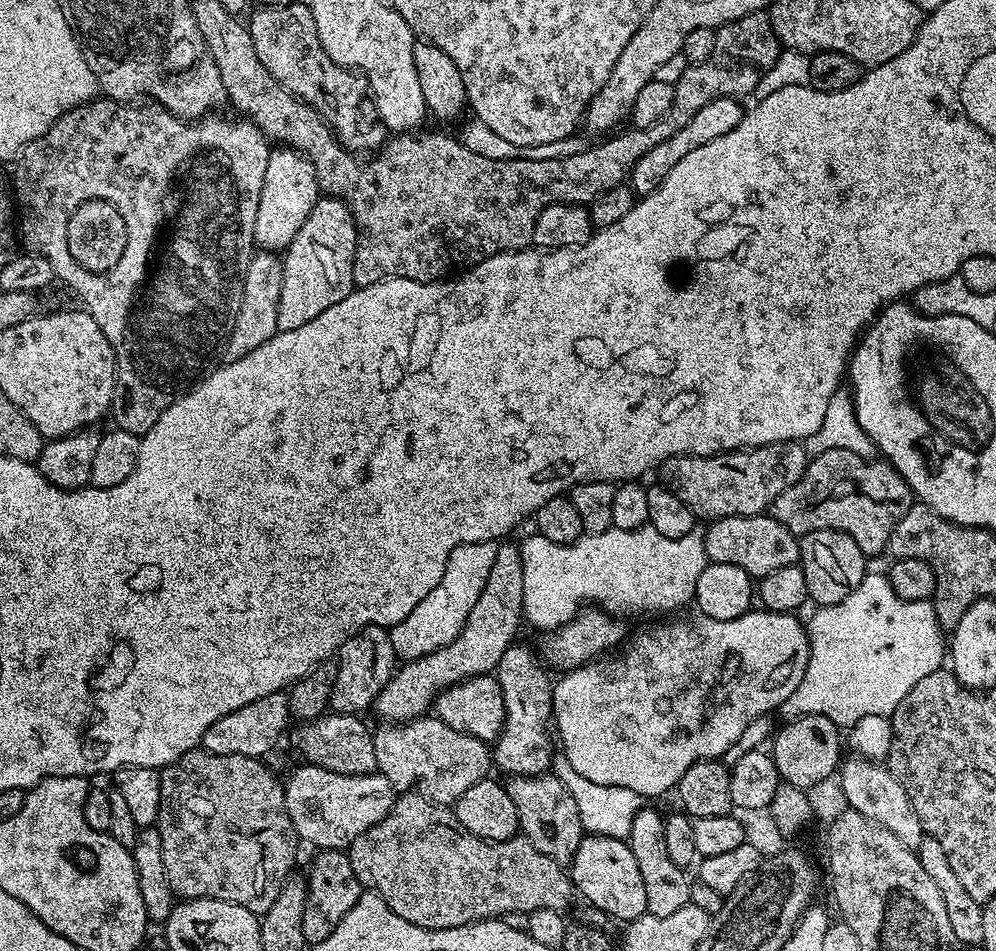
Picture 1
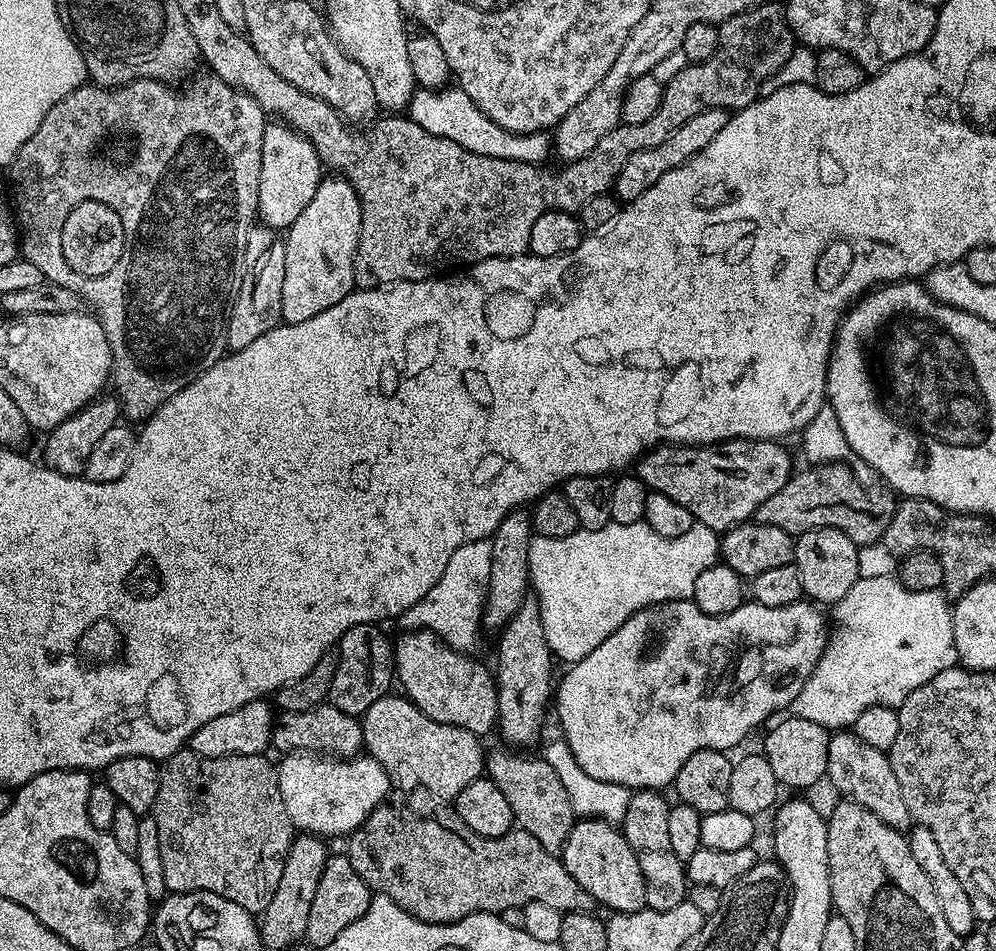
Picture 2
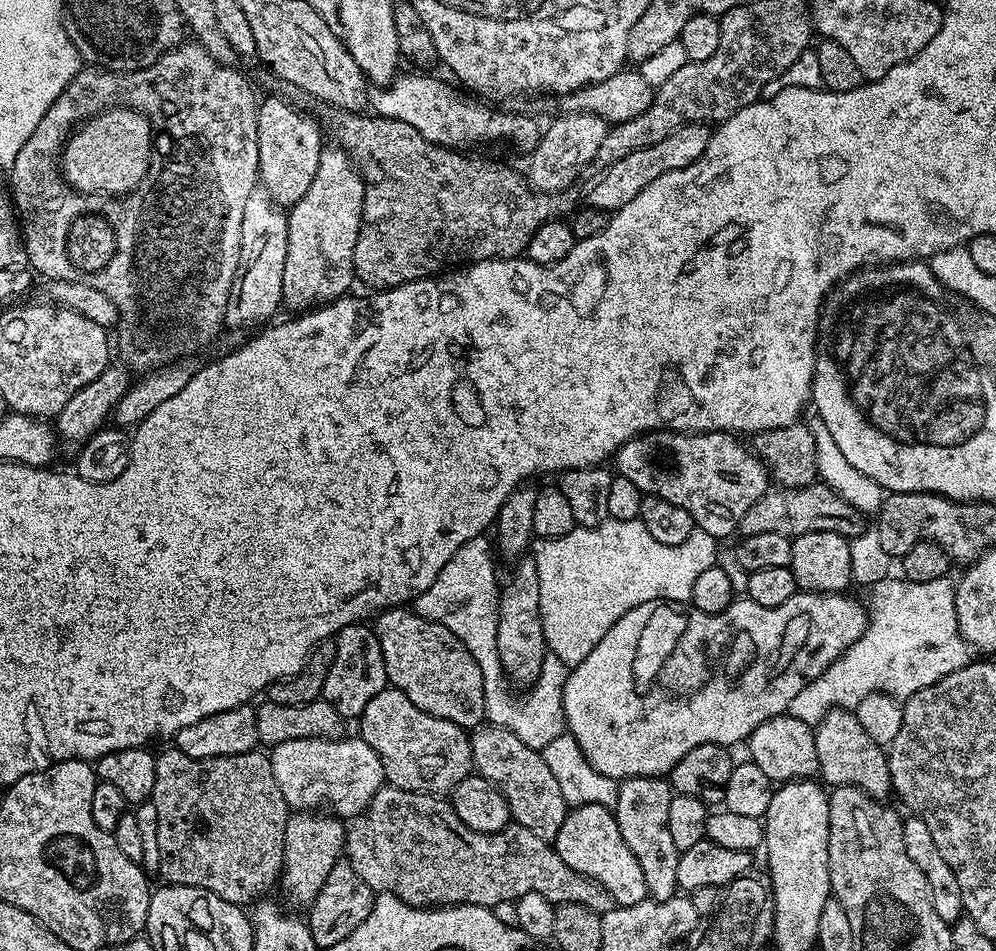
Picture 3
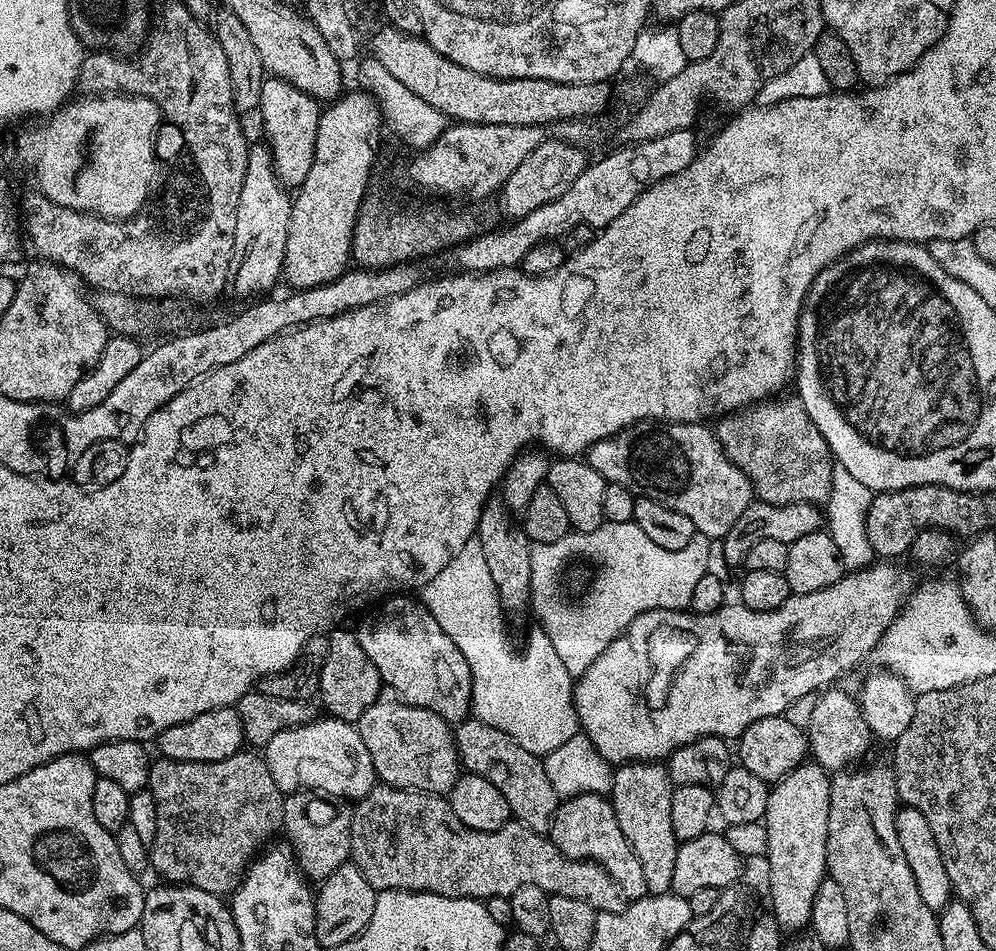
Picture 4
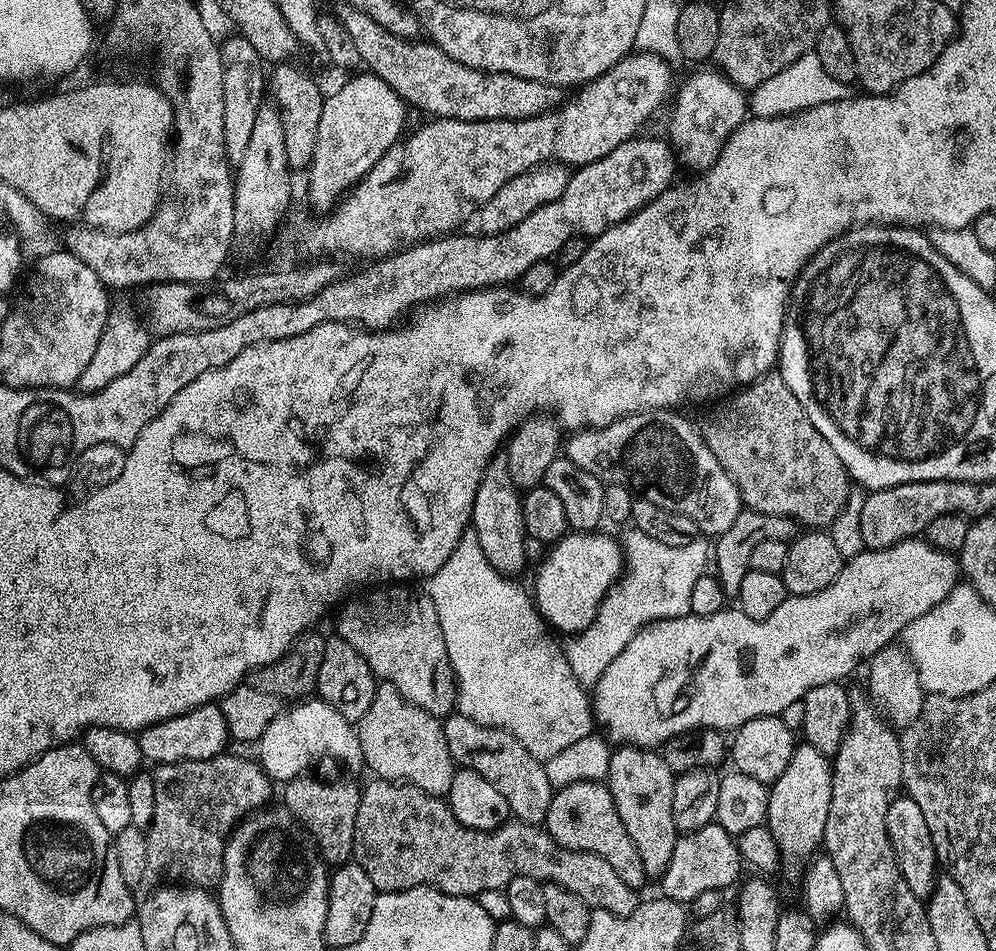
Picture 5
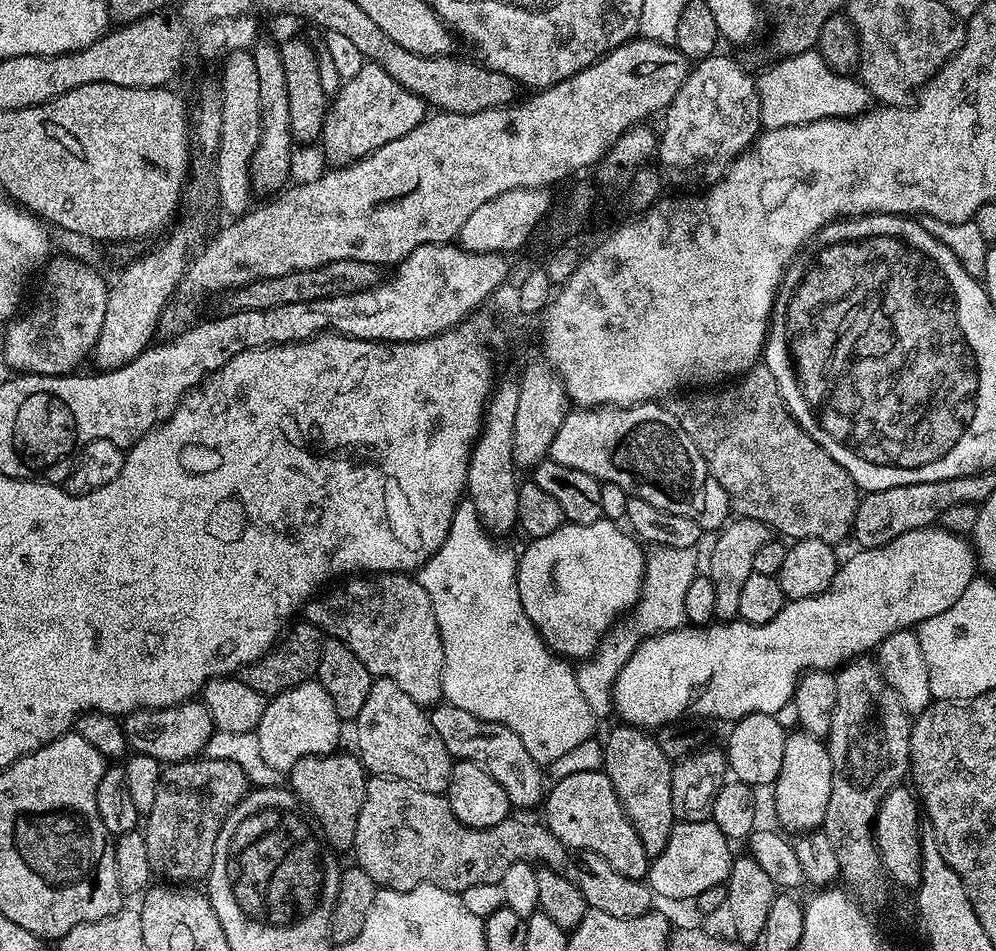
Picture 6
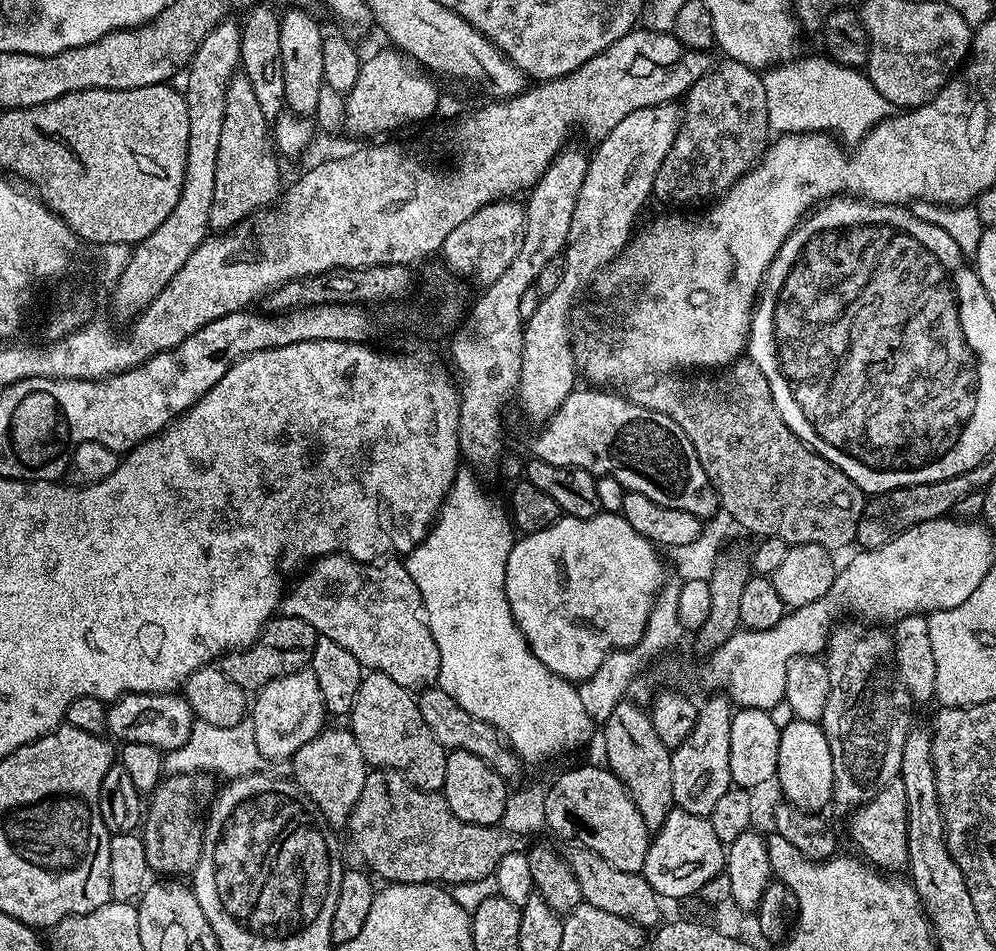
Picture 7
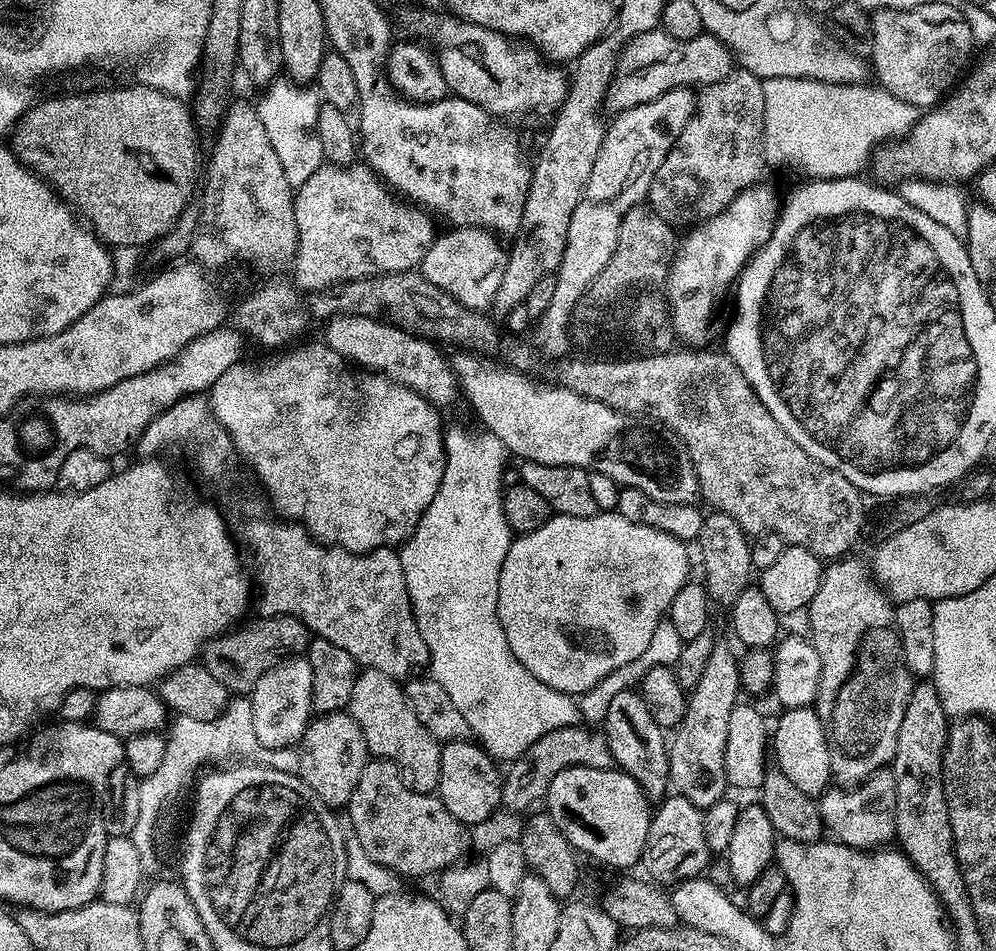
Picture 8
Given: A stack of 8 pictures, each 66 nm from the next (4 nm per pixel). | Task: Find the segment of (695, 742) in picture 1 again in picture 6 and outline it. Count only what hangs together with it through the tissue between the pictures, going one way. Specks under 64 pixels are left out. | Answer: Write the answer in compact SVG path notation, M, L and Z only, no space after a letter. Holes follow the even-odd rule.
M929 526L910 530L906 534L898 534L898 538L894 538L889 544L883 544L880 548L860 548L845 564L843 561L837 567L830 586L826 590L822 590L822 594L801 600L788 600L778 614L778 618L770 618L770 622L746 622L737 618L727 621L726 626L685 626L674 630L658 630L654 636L640 637L638 650L623 661L618 670L616 683L610 690L610 698L614 701L615 715L620 715L623 723L637 726L670 724L673 723L674 718L700 718L696 716L717 716L720 720L728 720L727 722L735 722L744 716L759 712L775 716L776 712L782 710L782 706L790 703L792 697L795 696L796 685L803 673L809 670L827 672L839 669L845 662L879 649L880 643L890 634L915 629L926 618L934 618L934 614L942 614L942 610L950 610L950 606L954 606L954 602L958 602L958 598L962 598L962 590L966 590L966 586L970 586L970 582L977 579L977 576L976 554L971 543L965 537L950 534L938 526Z

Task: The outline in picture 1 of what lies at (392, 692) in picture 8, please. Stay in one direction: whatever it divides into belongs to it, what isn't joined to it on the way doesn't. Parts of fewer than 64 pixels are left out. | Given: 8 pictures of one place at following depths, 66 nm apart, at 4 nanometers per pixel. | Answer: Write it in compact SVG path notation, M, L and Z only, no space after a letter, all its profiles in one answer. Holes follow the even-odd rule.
M425 714L418 720L405 720L403 722L384 722L379 725L373 731L372 738L374 740L374 758L376 759L376 771L380 773L381 776L390 778L392 787L396 789L397 793L403 794L409 789L415 790L422 796L427 796L429 800L435 802L435 804L442 804L445 806L455 805L458 798L462 798L462 794L466 794L466 790L470 790L470 786L474 786L474 782L485 779L489 775L488 771L493 771L494 761L489 748L489 745L483 740L474 738L470 734L462 734L458 730L450 730L450 726L446 726L446 722L436 719L435 715Z

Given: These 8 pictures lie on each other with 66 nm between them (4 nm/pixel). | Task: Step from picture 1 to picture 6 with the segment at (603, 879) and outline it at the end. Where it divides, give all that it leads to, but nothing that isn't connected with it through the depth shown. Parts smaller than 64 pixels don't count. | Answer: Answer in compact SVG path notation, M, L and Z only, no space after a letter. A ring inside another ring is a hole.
M604 771L570 774L570 778L555 781L547 789L543 808L543 823L569 850L598 854L626 878L644 880L647 877L650 858Z

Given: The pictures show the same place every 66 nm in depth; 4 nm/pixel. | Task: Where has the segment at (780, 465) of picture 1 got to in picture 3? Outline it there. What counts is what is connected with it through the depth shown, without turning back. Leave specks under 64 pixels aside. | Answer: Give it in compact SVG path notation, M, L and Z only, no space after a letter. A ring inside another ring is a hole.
M643 432L628 440L616 451L614 457L615 471L630 478L638 490L649 496L666 498L674 506L683 506L686 514L694 518L699 531L717 538L728 536L737 531L742 514L770 491L768 467L755 452L739 444L737 437L730 432Z

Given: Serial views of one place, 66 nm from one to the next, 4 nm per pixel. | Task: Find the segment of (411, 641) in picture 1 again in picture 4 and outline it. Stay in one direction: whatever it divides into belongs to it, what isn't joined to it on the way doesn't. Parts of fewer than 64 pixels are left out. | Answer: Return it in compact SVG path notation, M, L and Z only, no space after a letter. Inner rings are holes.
M467 540L462 550L446 562L446 567L426 582L422 602L442 630L456 642L470 666L475 719L507 732L524 750L541 758L578 734L577 728L552 728L552 716L556 712L520 712L520 704L512 704L512 660L508 660L508 648L515 641L508 634L506 612L487 569L480 540Z

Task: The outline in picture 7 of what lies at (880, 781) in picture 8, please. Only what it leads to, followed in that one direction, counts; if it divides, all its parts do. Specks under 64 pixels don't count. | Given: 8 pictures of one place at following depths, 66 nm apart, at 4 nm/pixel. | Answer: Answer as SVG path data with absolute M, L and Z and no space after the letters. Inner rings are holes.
M899 778L888 781L884 787L879 788L867 802L860 805L849 816L852 817L848 820L848 836L856 843L857 850L855 849L855 851L867 863L890 874L907 869L906 790L902 790L902 782Z

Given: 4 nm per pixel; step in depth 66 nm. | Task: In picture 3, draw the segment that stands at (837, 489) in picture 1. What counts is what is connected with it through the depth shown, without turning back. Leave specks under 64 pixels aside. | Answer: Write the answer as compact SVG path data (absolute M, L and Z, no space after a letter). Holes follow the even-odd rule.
M813 482L801 488L780 488L770 490L746 514L742 514L738 525L741 537L750 534L782 534L795 538L811 532L839 532L841 536L849 538L861 531L861 513L852 505L846 503L833 488L826 487L822 482Z

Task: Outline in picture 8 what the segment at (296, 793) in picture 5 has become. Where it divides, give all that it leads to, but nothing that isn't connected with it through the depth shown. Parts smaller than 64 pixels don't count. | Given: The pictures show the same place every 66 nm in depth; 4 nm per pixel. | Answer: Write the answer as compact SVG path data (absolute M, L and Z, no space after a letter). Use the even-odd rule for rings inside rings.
M347 711L317 715L298 741L298 775L328 808L340 810L347 805L362 770L370 759L366 738L358 722Z

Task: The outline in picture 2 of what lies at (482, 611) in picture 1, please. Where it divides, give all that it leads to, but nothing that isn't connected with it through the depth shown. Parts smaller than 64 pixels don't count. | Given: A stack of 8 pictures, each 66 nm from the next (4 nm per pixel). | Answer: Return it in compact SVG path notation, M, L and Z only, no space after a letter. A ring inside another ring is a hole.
M517 510L508 515L496 527L490 541L490 574L487 599L483 609L482 624L485 629L499 630L508 623L508 619L518 610L518 606L529 595L530 577L528 574L528 551L534 533L527 511Z

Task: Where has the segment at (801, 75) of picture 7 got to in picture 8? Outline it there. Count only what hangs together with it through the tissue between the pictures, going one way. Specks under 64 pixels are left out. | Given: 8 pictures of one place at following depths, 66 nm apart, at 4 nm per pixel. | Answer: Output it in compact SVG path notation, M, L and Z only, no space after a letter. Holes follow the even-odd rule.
M770 78L764 81L762 98L766 98L765 161L794 164L817 180L859 177L881 144L907 136L922 115L921 109L872 82L831 84L810 78Z

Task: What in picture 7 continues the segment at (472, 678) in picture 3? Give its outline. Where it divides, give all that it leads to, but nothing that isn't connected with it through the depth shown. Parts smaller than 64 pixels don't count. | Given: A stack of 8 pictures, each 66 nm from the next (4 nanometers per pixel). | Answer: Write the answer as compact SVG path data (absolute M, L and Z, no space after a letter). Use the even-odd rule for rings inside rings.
M339 554L313 559L307 565L308 573L293 588L291 585L283 593L282 612L285 616L310 622L317 636L330 638L330 642L338 642L338 646L350 650L350 654L358 658L361 669L386 674L403 688L423 690L435 685L439 678L438 646L428 629L420 591L418 586L414 586L414 578L410 578L407 563L400 561L399 564L396 560L399 559L384 558L379 562L365 562Z

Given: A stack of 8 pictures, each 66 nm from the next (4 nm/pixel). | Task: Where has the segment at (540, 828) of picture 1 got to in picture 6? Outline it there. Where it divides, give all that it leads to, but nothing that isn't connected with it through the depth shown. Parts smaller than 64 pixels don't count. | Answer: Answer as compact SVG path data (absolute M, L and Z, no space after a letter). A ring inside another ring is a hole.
M441 702L428 712L430 722L438 738L442 738L446 750L453 761L465 760L474 762L474 766L482 766L502 790L506 790L506 798L513 809L532 808L541 803L546 795L546 783L542 773L542 765L530 756L518 734L514 734L506 725L494 721L479 720L474 714L459 709L447 702Z

